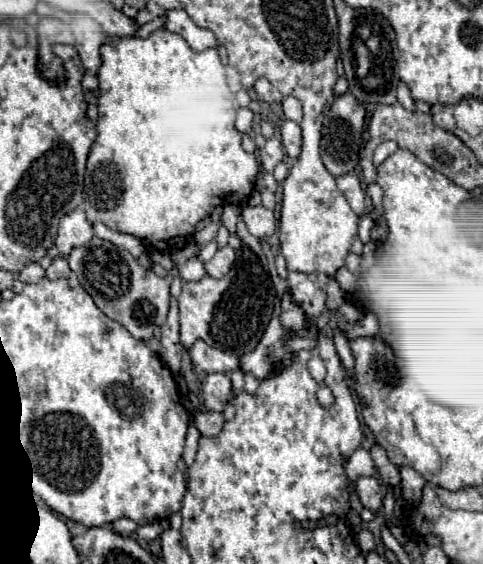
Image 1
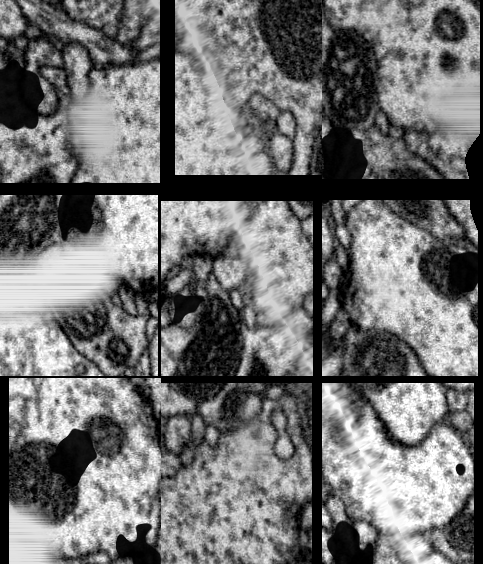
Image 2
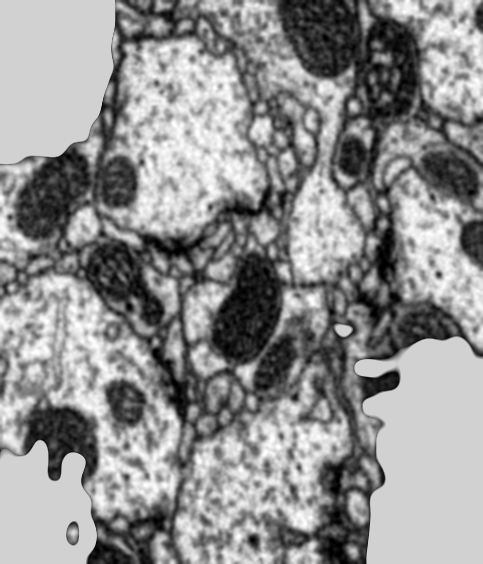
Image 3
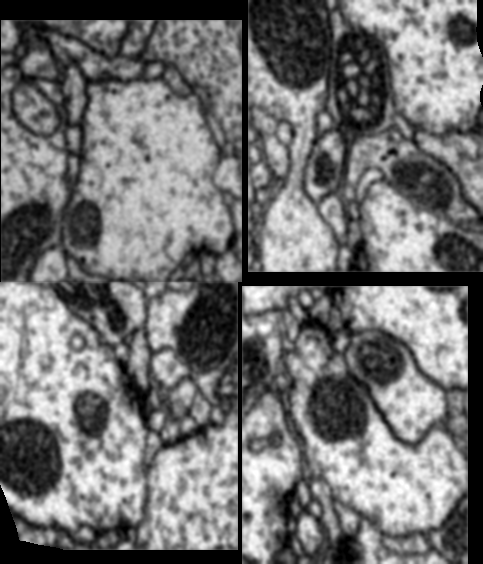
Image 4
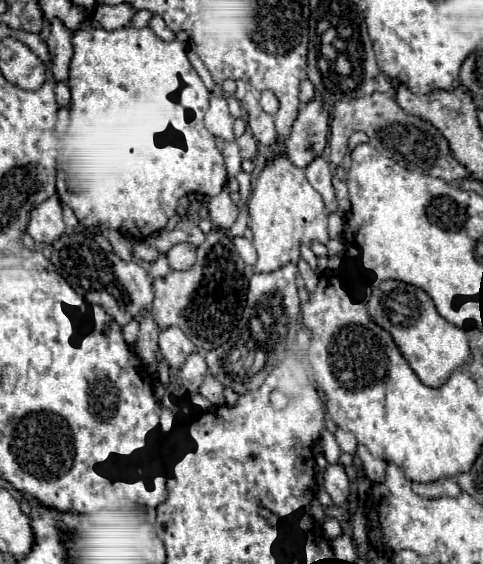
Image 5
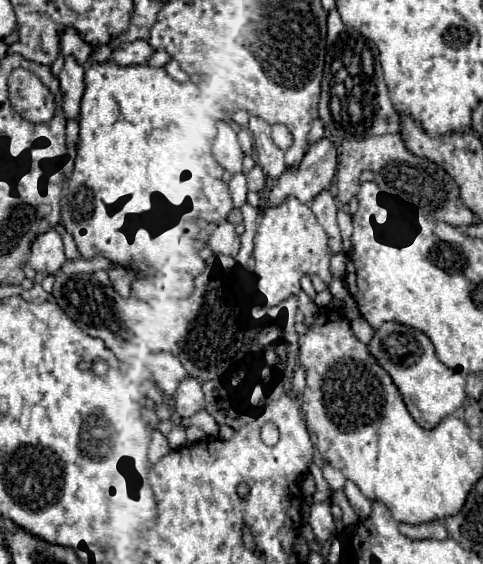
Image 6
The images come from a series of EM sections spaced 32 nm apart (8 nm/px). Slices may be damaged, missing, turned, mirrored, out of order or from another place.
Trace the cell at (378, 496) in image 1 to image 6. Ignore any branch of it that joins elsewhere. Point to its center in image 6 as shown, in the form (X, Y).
(323, 523)

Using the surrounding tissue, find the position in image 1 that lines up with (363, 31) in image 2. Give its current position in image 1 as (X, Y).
(381, 6)

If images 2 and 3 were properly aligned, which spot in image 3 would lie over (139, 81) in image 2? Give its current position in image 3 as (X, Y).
(171, 54)

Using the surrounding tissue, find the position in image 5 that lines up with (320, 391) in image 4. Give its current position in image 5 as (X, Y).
(341, 342)

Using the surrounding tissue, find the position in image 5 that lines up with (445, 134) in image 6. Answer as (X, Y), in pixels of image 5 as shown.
(434, 89)

